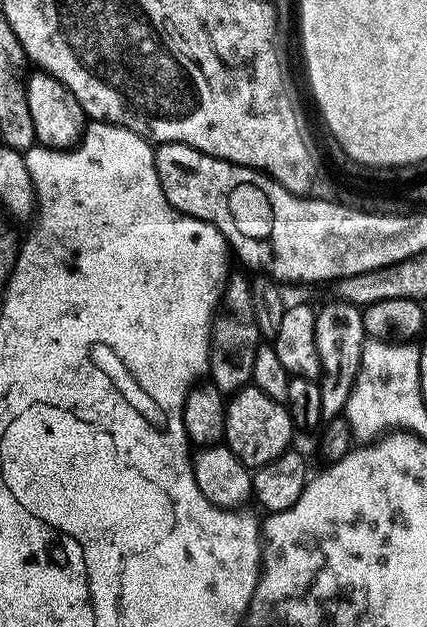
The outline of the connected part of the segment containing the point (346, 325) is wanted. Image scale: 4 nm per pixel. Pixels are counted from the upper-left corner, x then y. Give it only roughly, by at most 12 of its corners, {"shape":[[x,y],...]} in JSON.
{"shape":[[319,306],[316,346],[325,422],[341,416],[360,370],[361,306]]}

